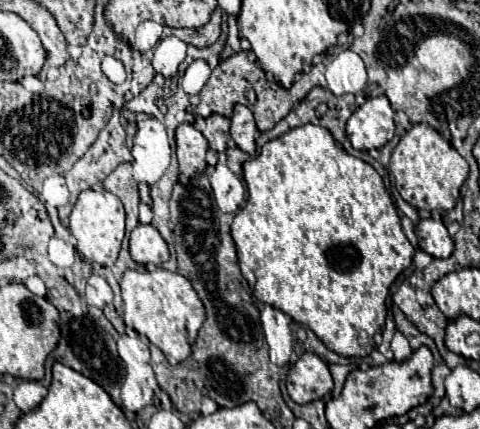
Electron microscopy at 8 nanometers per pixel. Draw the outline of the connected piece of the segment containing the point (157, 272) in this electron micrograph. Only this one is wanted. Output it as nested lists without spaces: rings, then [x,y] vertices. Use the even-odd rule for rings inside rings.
[[[153,267],[147,271],[127,271],[121,279],[121,291],[125,325],[157,345],[171,365],[185,361],[191,355],[191,345],[205,321],[203,303],[191,283],[179,273]]]

